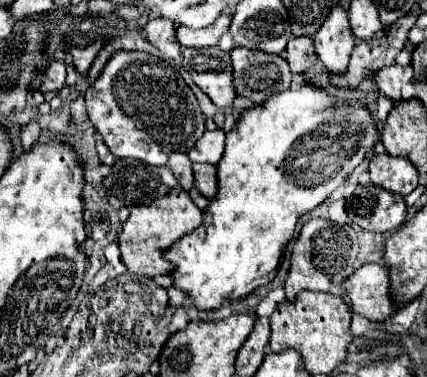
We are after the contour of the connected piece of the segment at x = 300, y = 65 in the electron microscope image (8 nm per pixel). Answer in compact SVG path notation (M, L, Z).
M293 36L287 44L285 58L291 66L291 72L303 74L317 62L317 52L313 48L311 36Z

